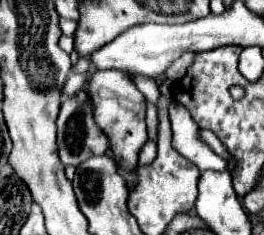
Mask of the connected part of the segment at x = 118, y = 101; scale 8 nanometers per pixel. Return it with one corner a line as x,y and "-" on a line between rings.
96,71
90,81
88,89
94,105
94,117
96,123
104,129
104,133
110,139
110,149
114,155
120,159
118,163
118,173
126,179
128,187
134,185
134,167
138,165
138,151
146,143
148,133
146,133
146,123
144,123
144,113
146,113
146,99
144,95
134,87
134,83
126,77
124,71

